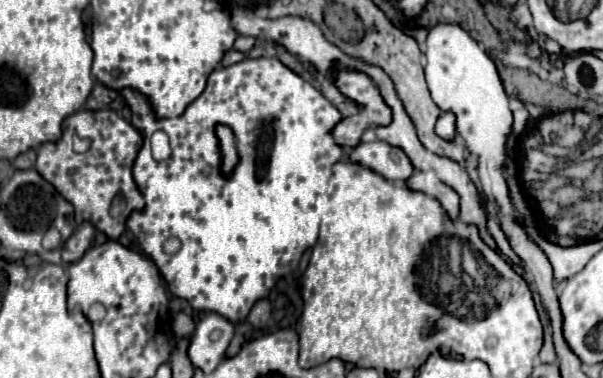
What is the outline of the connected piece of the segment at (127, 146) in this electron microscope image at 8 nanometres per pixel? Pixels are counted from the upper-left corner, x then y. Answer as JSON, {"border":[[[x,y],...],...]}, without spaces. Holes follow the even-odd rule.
{"border":[[[112,109],[98,111],[76,111],[66,121],[64,135],[56,143],[44,143],[38,149],[36,171],[56,187],[56,191],[74,205],[76,223],[90,221],[96,231],[102,231],[108,239],[118,239],[126,221],[134,211],[144,209],[144,197],[138,191],[132,165],[136,161],[136,153],[144,143],[142,135],[122,117],[118,117]],[[72,135],[82,139],[90,139],[90,149],[84,153],[76,153],[72,149]]]}

